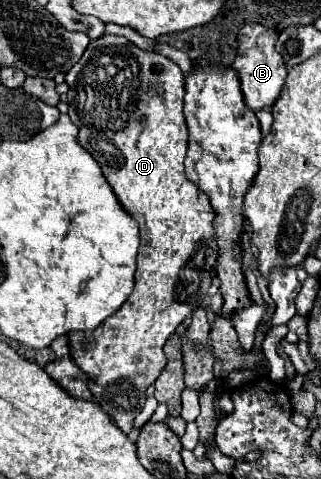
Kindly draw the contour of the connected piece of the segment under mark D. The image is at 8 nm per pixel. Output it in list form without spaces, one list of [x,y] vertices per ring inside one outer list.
[[[105,34],[93,40],[85,50],[85,58],[77,62],[65,76],[69,84],[67,104],[69,118],[79,128],[79,144],[99,162],[119,204],[139,222],[139,246],[136,257],[135,283],[127,302],[92,331],[71,330],[69,352],[75,364],[87,374],[87,386],[111,416],[115,426],[125,434],[133,432],[133,420],[145,404],[145,390],[157,380],[167,364],[163,346],[185,316],[199,306],[209,288],[217,258],[217,242],[213,232],[213,210],[207,196],[187,180],[183,160],[187,152],[187,126],[183,118],[185,76],[181,68],[153,52],[139,50],[127,38]]]

